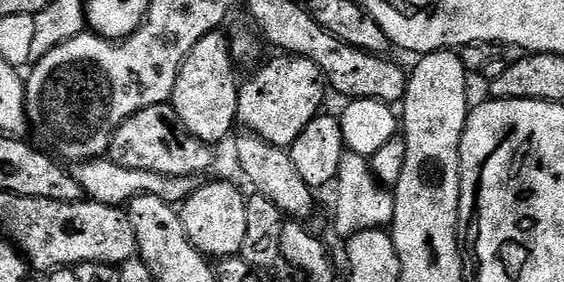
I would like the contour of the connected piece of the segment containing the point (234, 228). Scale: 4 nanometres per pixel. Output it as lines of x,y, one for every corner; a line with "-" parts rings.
205,182
179,208
188,241
200,250
201,255
216,261
239,256
242,240
246,238
247,204
245,192
240,192
234,184

